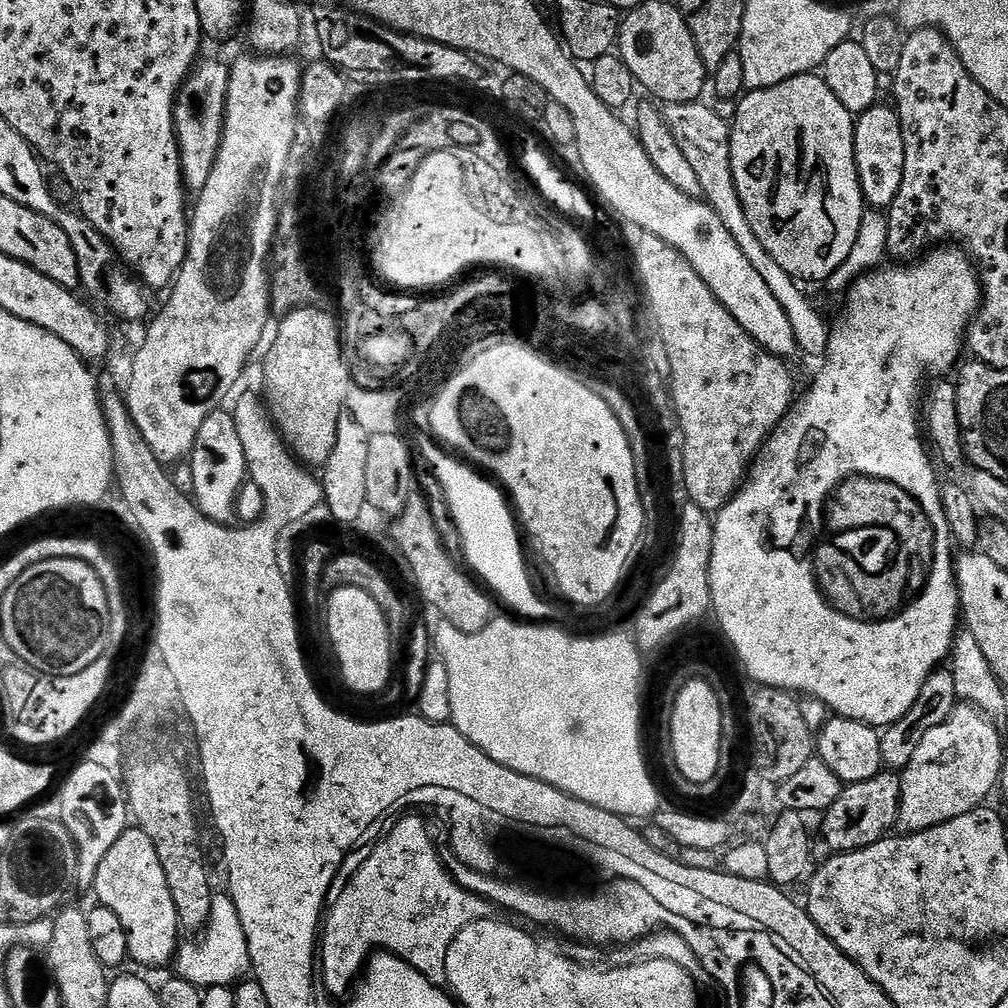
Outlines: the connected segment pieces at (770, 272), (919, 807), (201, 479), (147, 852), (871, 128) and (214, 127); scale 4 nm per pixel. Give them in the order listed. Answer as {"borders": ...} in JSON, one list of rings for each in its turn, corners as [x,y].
{"borders":[[[[704,103],[667,105],[663,109],[664,124],[670,126],[670,134],[674,134],[678,146],[682,146],[686,159],[690,161],[690,166],[694,166],[694,175],[697,176],[698,183],[702,185],[704,203],[716,211],[718,218],[722,218],[722,223],[726,226],[726,230],[730,230],[734,242],[742,246],[742,254],[746,254],[750,266],[754,266],[756,273],[762,277],[762,282],[766,282],[778,306],[786,310],[786,318],[794,330],[794,342],[797,349],[808,356],[823,358],[828,352],[828,343],[832,333],[829,321],[824,321],[819,310],[812,305],[807,294],[800,289],[803,287],[796,277],[786,274],[786,270],[782,270],[782,266],[778,266],[778,262],[770,258],[766,246],[758,242],[758,234],[754,234],[754,226],[750,226],[750,218],[746,218],[742,198],[738,198],[738,186],[734,186],[734,170],[730,162],[732,130],[729,121],[723,120],[710,105]]],[[[960,702],[942,726],[934,726],[934,730],[926,733],[914,758],[910,758],[910,766],[900,776],[902,794],[896,823],[901,833],[930,830],[942,826],[942,822],[950,822],[950,818],[970,814],[970,810],[987,801],[984,799],[992,791],[997,791],[1006,760],[996,724],[993,717],[981,712],[975,704]]],[[[216,409],[202,422],[188,463],[192,468],[192,498],[196,507],[216,524],[231,525],[235,521],[237,496],[247,481],[247,472],[248,475],[250,472],[248,451],[238,435],[237,423],[231,411]]],[[[128,827],[122,838],[118,838],[118,842],[106,850],[106,858],[102,858],[102,866],[98,866],[95,892],[99,904],[114,910],[114,914],[122,918],[131,963],[141,964],[144,968],[164,968],[175,961],[182,943],[178,910],[154,843],[141,828]]],[[[877,106],[862,113],[855,121],[855,125],[856,165],[860,175],[860,185],[864,191],[864,199],[873,209],[887,210],[902,186],[904,143],[900,120],[896,117],[895,107]]],[[[201,59],[176,93],[176,141],[180,147],[180,165],[184,171],[184,182],[189,189],[201,190],[206,186],[214,164],[220,153],[224,137],[224,119],[228,106],[228,74],[226,63]]]]}

